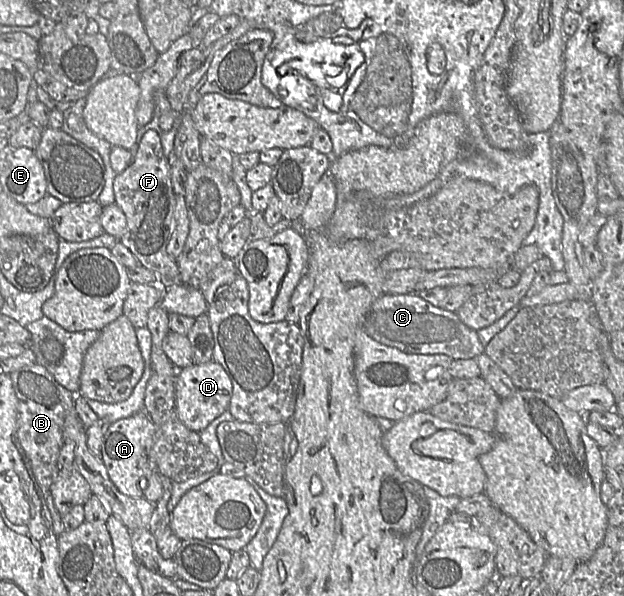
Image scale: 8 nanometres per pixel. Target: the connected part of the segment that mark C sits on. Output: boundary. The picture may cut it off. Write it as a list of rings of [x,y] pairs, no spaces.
[[[417,293],[383,294],[370,307],[365,326],[382,344],[412,354],[444,354],[453,360],[475,359],[485,351],[477,331],[471,329],[457,313],[437,307]]]

